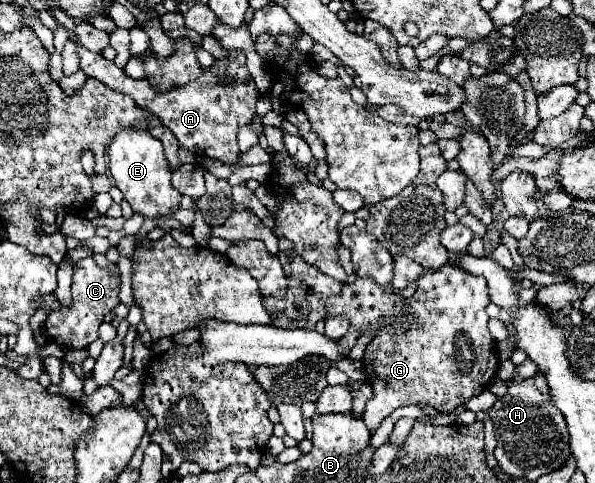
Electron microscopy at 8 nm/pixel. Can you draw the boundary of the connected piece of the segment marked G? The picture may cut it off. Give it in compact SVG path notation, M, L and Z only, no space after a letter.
M444 265L436 271L424 273L422 279L418 279L418 289L410 297L410 305L420 327L408 331L402 339L390 339L390 335L382 331L368 343L364 353L366 381L374 389L374 399L368 401L366 413L362 417L370 433L376 433L382 419L398 407L420 403L436 407L438 411L454 411L456 407L466 403L470 397L482 393L490 385L498 371L498 357L494 349L494 339L488 331L488 303L490 295L486 281L482 277L462 271L456 265Z

